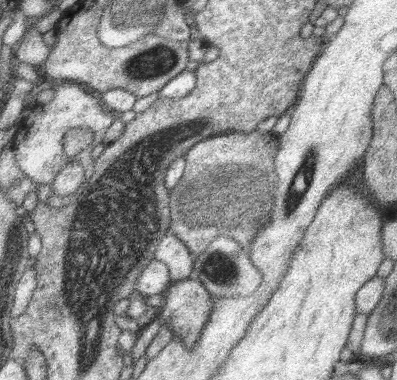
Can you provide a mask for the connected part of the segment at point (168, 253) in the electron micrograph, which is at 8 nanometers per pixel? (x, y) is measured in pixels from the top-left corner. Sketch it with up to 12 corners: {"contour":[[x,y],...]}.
{"contour":[[165,233],[153,251],[153,261],[169,269],[171,283],[191,275],[189,247]]}

